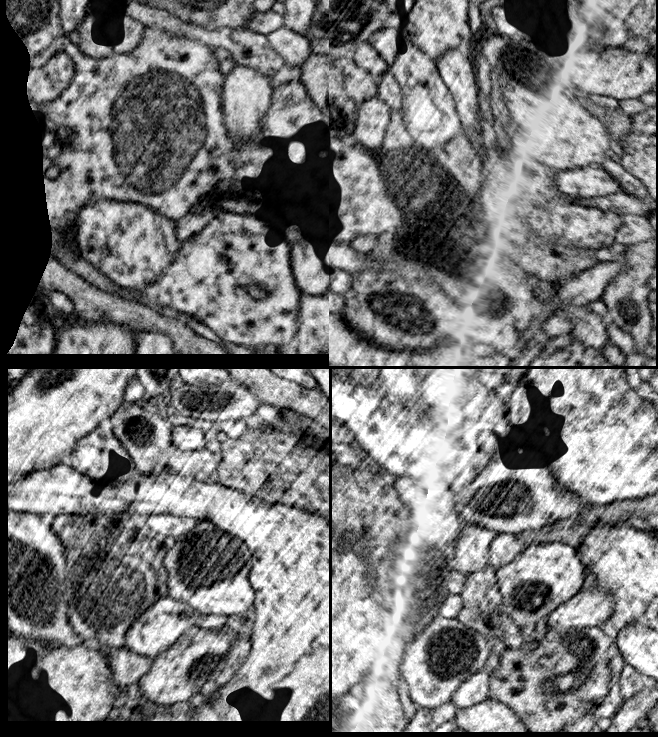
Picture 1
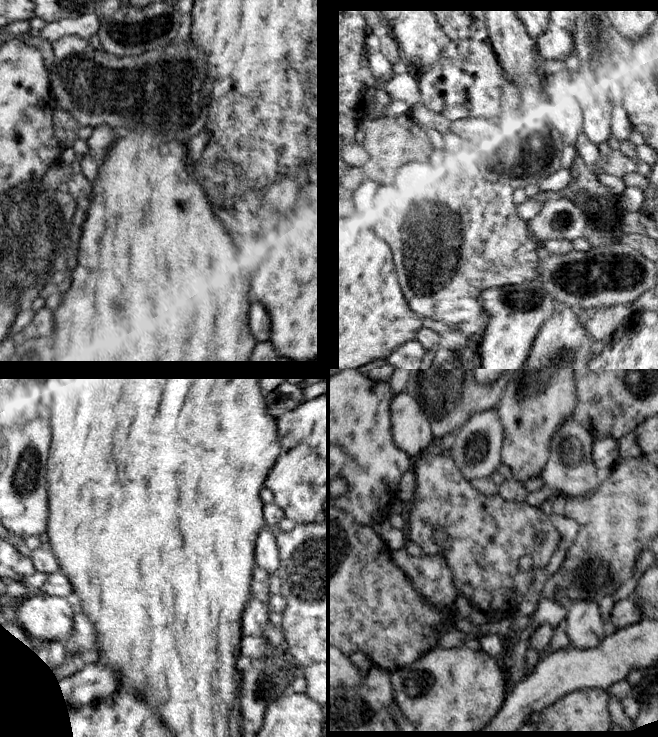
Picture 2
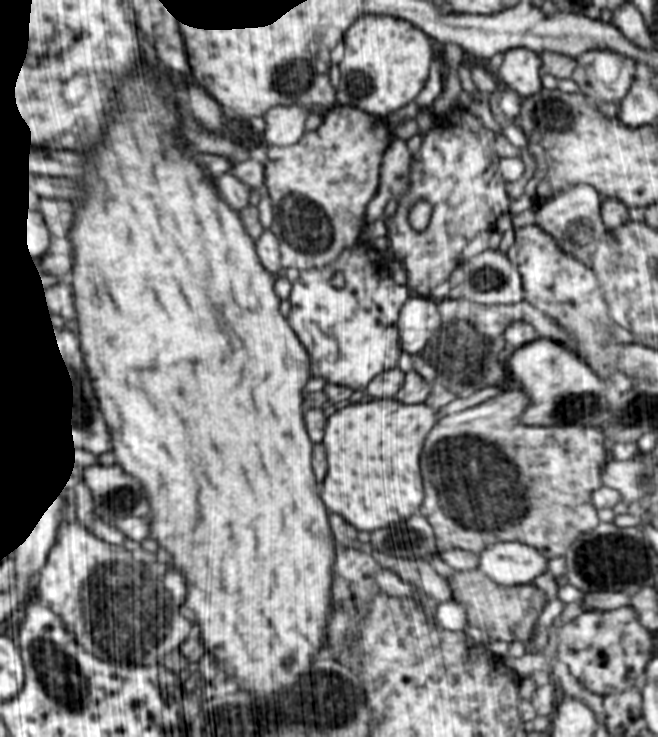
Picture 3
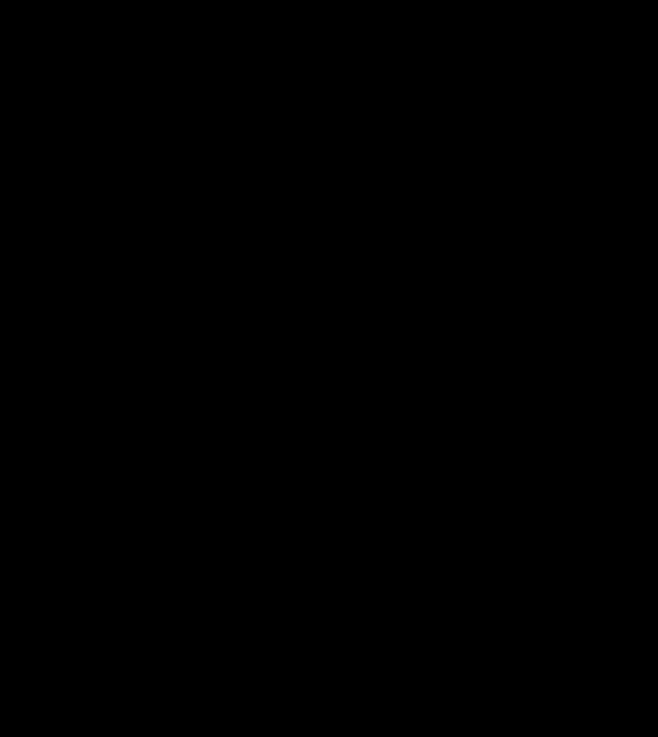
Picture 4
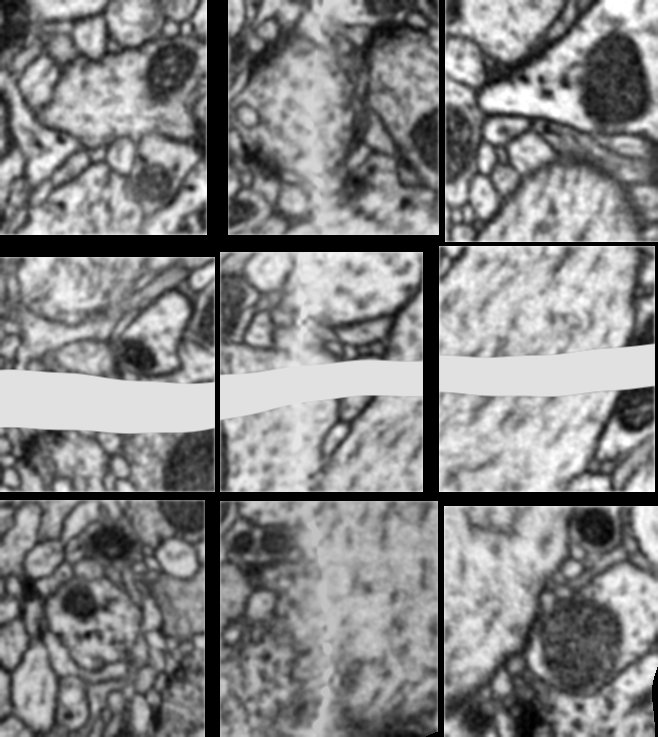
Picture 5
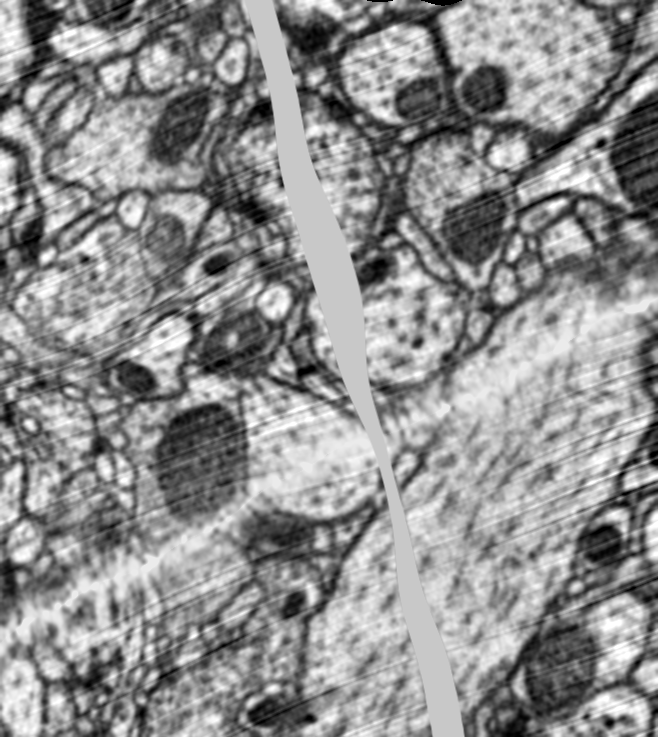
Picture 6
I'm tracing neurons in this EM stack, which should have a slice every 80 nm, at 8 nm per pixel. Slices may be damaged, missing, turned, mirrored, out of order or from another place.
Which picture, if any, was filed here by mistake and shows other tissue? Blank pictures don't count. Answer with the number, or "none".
1

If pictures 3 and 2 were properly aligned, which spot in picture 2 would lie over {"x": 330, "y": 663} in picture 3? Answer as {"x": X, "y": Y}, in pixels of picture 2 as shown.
{"x": 195, "y": 128}

